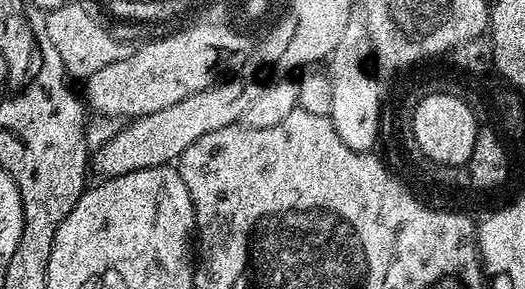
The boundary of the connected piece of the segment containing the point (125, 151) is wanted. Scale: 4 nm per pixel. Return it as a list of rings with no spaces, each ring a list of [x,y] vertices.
[[[255,72],[249,73],[248,76],[239,75],[243,74],[235,74],[232,80],[225,81],[226,79],[224,79],[222,82],[216,82],[211,87],[201,90],[189,98],[181,98],[181,102],[173,102],[173,106],[165,106],[165,110],[136,116],[130,122],[124,123],[127,125],[124,128],[122,125],[113,134],[113,138],[109,138],[109,142],[98,145],[94,149],[94,171],[96,168],[100,172],[98,174],[100,177],[110,178],[136,172],[137,170],[171,166],[178,161],[181,154],[185,154],[185,150],[189,150],[189,146],[193,146],[193,142],[197,142],[197,138],[202,138],[204,134],[213,134],[213,130],[221,130],[230,124],[240,123],[246,117],[249,102],[253,102],[253,98],[258,98],[261,95],[261,90],[265,87],[265,84],[264,81],[259,81],[259,76]]]

